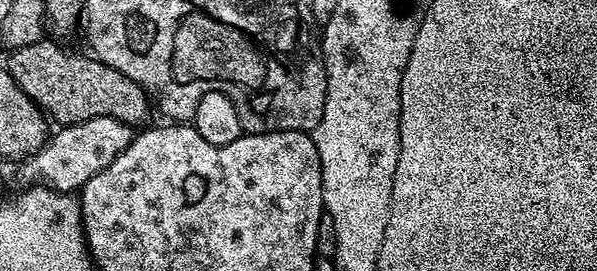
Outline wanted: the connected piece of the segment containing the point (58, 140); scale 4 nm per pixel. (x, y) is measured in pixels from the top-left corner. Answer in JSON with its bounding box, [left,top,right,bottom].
[25,116,133,192]

